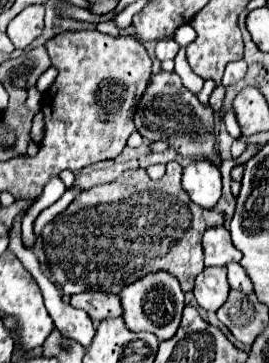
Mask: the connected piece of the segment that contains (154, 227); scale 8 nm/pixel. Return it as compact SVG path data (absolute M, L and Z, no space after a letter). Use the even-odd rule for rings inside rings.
M141 167L125 171L113 183L97 185L93 189L83 191L79 197L71 201L71 205L63 213L59 213L51 223L45 225L41 237L43 251L47 255L47 267L55 281L63 287L65 295L85 291L103 291L119 295L125 285L131 285L133 281L157 271L167 271L173 277L177 277L185 293L193 289L195 277L205 269L201 237L205 229L211 229L213 225L225 225L227 221L231 221L237 199L233 197L233 193L225 193L217 209L205 211L193 201L189 201L189 195L181 189L181 181L145 181L145 179L151 177Z

